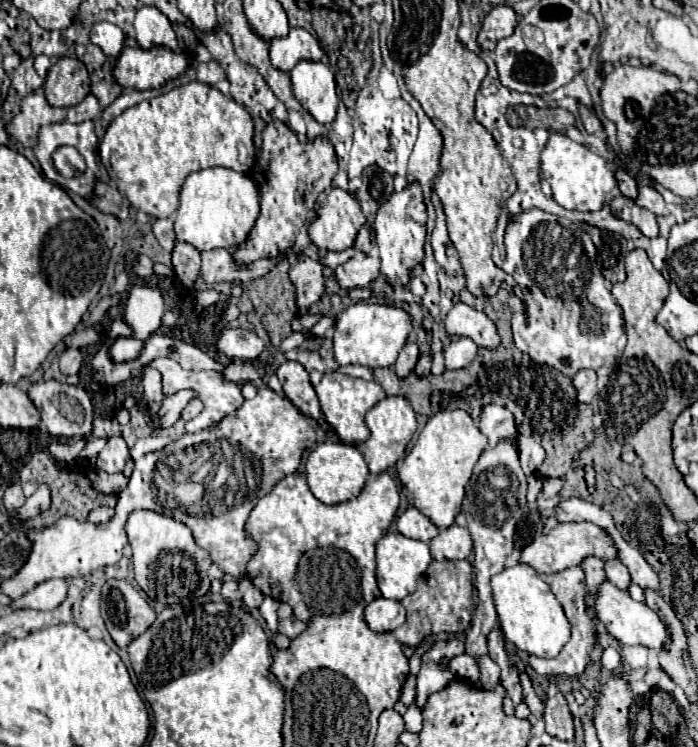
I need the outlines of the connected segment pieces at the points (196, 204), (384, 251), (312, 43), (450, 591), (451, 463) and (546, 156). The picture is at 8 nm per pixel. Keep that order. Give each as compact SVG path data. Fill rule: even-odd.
M230 168L198 170L186 178L180 190L180 206L174 214L176 242L188 242L198 252L214 248L232 248L248 238L258 216L258 190L256 182L248 174L240 174Z
M408 184L402 192L394 192L386 204L380 206L374 220L376 244L380 248L380 272L392 288L406 286L412 280L412 270L424 260L426 238L426 206L422 202L420 186Z
M290 28L286 38L274 38L270 42L270 62L272 68L290 72L300 60L320 60L324 52L318 40L302 28Z
M442 560L432 562L418 582L416 592L408 594L402 600L408 616L406 622L394 630L398 642L416 648L426 636L432 634L458 634L470 626L470 618L476 604L476 588L474 588L474 570L468 560Z
M444 410L428 420L420 432L414 448L398 467L398 478L406 490L410 506L428 516L440 530L452 526L460 512L466 484L472 470L486 448L486 436L478 430L478 424L464 410Z
M552 132L542 150L542 176L552 188L554 200L566 210L594 212L606 202L606 196L616 188L614 172L606 168L606 160L594 154L590 148L572 142L566 134Z

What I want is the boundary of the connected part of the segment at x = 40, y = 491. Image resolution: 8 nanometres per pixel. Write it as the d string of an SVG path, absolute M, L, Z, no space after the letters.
M40 484L36 488L36 492L26 500L26 504L18 512L20 512L22 520L28 520L28 518L42 514L48 508L50 508L50 488L46 484Z

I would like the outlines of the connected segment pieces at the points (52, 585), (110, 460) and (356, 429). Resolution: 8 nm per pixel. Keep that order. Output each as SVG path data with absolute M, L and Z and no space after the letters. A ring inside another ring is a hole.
M46 580L38 584L32 592L28 592L24 598L10 604L14 609L34 608L34 610L54 610L64 598L66 598L68 586L64 580Z
M110 436L98 456L98 468L104 472L122 472L128 460L128 446L122 436Z
M326 372L322 380L314 386L320 400L320 408L326 424L336 432L336 436L346 444L362 444L368 438L368 428L364 424L364 414L382 398L386 398L378 382L366 382L362 378L352 378L342 372Z

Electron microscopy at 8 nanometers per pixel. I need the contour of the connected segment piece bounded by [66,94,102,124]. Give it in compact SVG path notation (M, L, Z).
M88 94L84 98L84 102L80 102L76 106L70 106L66 110L68 110L68 118L66 120L68 122L74 122L74 124L84 122L84 120L94 120L98 114L102 114L100 112L100 106L98 106L98 100L92 94Z

